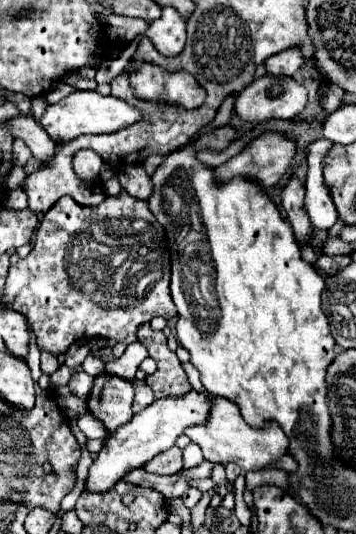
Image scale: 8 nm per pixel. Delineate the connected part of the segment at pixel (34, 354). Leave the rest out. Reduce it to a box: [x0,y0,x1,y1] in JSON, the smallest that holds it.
[26,328,43,382]

